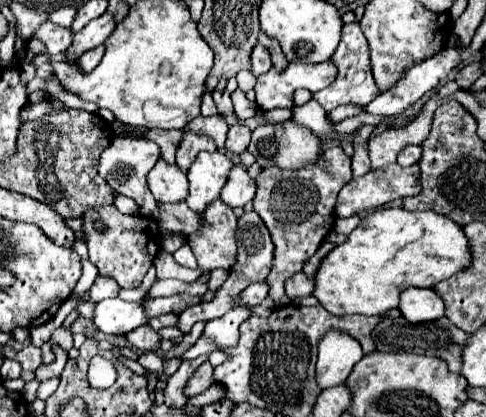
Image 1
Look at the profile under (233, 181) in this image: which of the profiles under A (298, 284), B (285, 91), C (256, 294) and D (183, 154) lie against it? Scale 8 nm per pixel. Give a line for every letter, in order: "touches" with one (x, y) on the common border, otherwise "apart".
A: apart
B: apart
C: apart
D: apart

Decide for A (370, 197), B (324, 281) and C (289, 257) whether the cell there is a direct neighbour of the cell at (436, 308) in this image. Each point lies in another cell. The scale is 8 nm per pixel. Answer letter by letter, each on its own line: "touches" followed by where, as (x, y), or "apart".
A: apart
B: touches (407, 288)
C: apart

